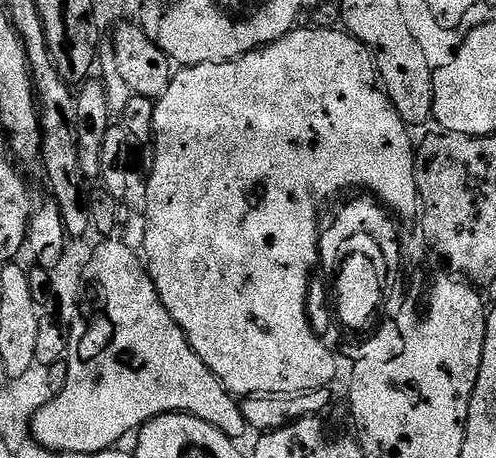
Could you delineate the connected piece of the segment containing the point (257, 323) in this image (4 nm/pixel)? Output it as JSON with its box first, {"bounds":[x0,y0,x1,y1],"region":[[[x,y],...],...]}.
{"bounds":[142,25,421,397],"region":[[[312,25],[290,31],[285,37],[273,41],[267,47],[250,51],[240,59],[196,67],[180,66],[171,76],[169,89],[165,89],[161,98],[155,100],[153,129],[155,160],[151,163],[151,176],[147,179],[147,228],[143,231],[142,254],[153,285],[165,309],[169,309],[169,317],[177,321],[197,357],[209,365],[209,369],[222,381],[225,390],[236,397],[302,395],[304,391],[330,388],[330,383],[335,379],[335,359],[330,349],[315,336],[307,320],[307,286],[311,283],[311,270],[314,267],[316,270],[320,262],[319,206],[342,191],[359,190],[355,192],[370,193],[378,199],[396,220],[418,220],[421,215],[419,186],[415,176],[417,147],[414,142],[411,144],[412,132],[380,86],[371,50],[346,30],[320,29]]]}

